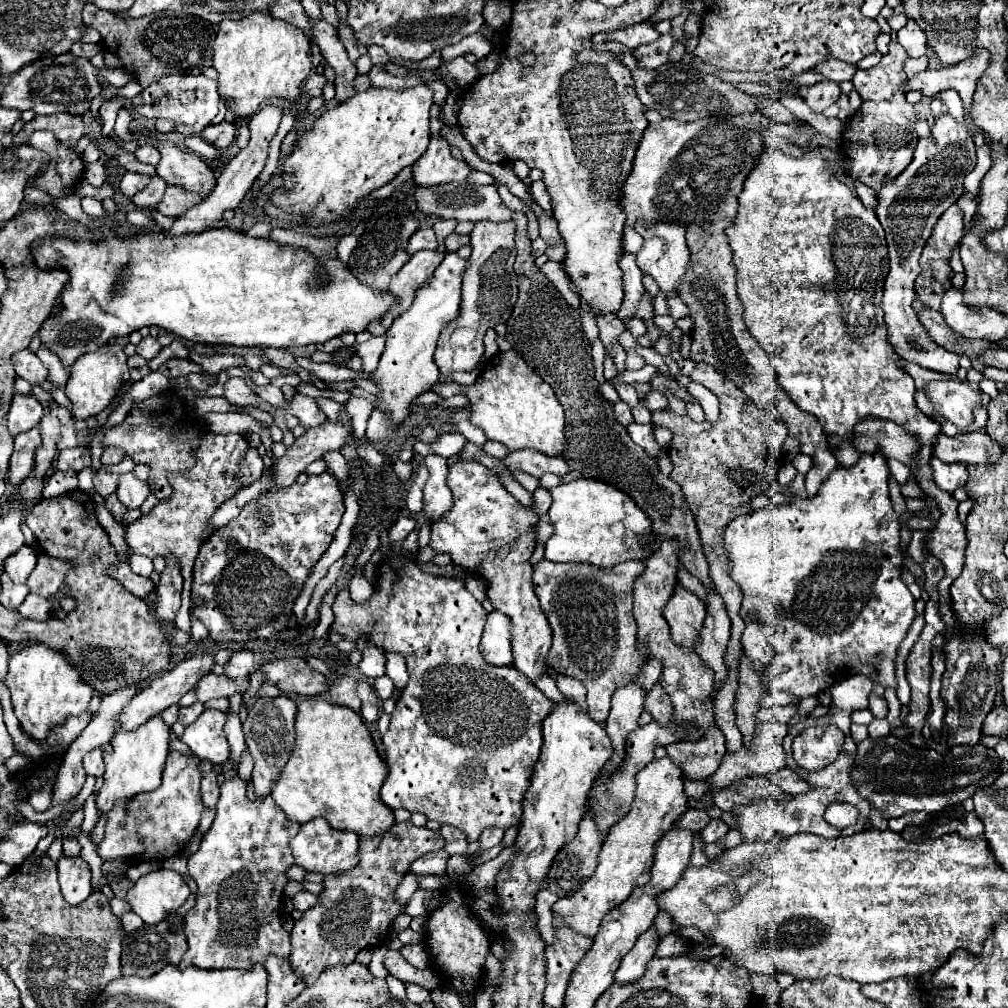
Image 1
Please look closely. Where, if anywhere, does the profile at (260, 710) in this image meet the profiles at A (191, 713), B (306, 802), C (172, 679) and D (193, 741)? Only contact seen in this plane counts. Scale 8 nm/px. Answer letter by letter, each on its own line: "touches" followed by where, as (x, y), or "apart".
A: apart
B: touches (290, 751)
C: apart
D: apart

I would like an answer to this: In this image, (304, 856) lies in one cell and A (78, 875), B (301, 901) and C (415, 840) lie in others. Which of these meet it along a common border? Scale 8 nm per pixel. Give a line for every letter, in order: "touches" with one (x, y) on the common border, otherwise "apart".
A: apart
B: apart
C: touches (350, 869)

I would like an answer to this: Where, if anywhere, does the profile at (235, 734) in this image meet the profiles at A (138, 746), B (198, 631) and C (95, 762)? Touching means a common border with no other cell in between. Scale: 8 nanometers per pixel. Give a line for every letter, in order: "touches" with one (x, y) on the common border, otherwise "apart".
A: apart
B: apart
C: apart

